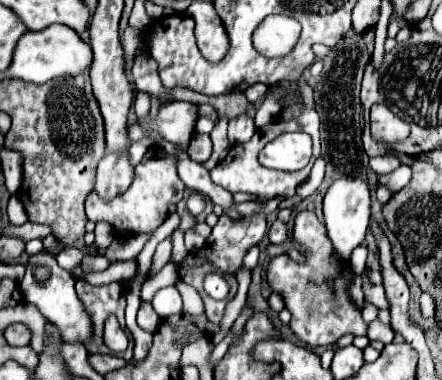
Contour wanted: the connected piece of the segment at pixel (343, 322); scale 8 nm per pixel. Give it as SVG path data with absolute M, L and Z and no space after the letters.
M299 211L295 215L293 239L307 247L307 263L299 265L291 261L287 255L279 255L269 265L269 285L273 291L281 291L285 299L285 307L291 311L291 331L309 347L317 345L331 345L339 337L353 333L353 335L367 335L367 323L361 319L361 311L351 303L347 295L347 287L351 283L351 267L347 261L339 259L333 251L325 225L315 217L313 211Z

